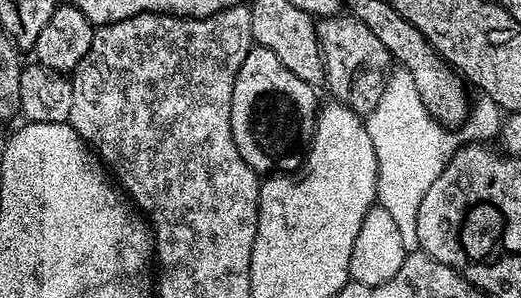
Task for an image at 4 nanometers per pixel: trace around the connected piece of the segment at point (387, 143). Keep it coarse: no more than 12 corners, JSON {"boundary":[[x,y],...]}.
{"boundary":[[404,69],[365,117],[376,202],[418,250],[420,202],[458,148],[500,134],[485,96],[432,118]]}

